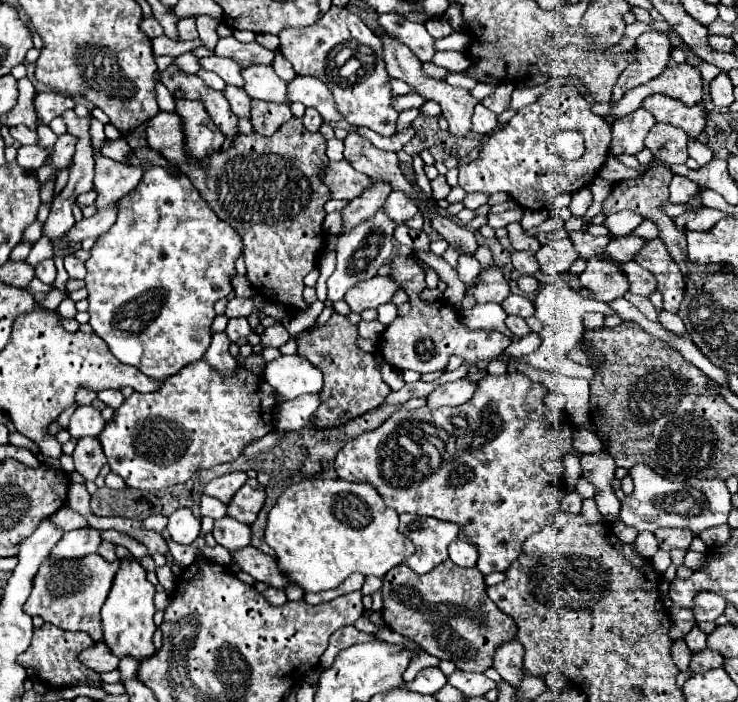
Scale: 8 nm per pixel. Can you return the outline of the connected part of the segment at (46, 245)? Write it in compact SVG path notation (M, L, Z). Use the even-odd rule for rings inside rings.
M40 237L40 239L34 243L34 247L32 247L26 263L28 263L30 267L36 267L40 261L52 259L52 257L54 257L54 255L52 255L52 241L46 239L46 237Z

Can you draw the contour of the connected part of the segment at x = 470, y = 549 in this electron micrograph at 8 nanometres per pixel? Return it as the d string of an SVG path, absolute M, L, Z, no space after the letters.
M458 539L450 545L450 559L458 565L458 567L476 567L476 561L478 561L478 551L472 543L464 541L464 539Z

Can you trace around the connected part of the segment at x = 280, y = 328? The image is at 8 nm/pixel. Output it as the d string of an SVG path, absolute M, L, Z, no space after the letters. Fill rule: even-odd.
M276 323L276 325L268 327L266 333L262 335L262 345L264 347L282 347L288 339L290 339L290 333L286 331L286 327L282 323Z

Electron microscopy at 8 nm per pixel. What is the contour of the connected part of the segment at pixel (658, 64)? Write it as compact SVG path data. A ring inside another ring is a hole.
M646 31L636 39L636 65L628 65L614 85L612 103L628 89L638 87L662 73L670 59L670 39L662 31Z

